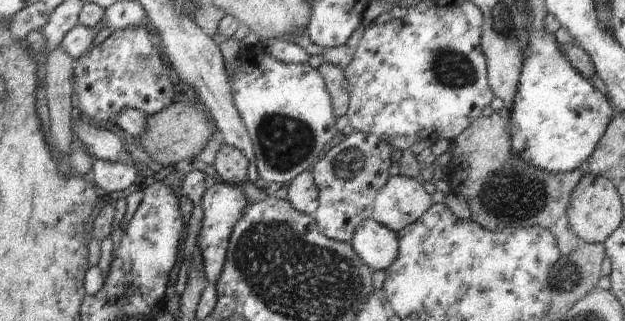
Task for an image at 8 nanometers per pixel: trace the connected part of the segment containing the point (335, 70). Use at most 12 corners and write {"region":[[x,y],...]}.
{"region":[[324,62],[324,78],[338,118],[349,108],[348,82],[341,67]]}

